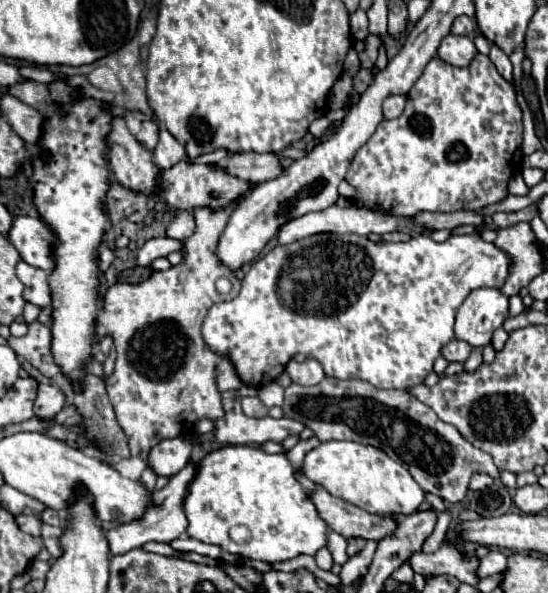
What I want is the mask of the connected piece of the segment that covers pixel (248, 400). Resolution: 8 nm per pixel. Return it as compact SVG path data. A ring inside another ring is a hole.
M243 397L241 405L243 405L243 413L249 417L267 417L269 415L269 409L265 407L265 403L259 397Z

